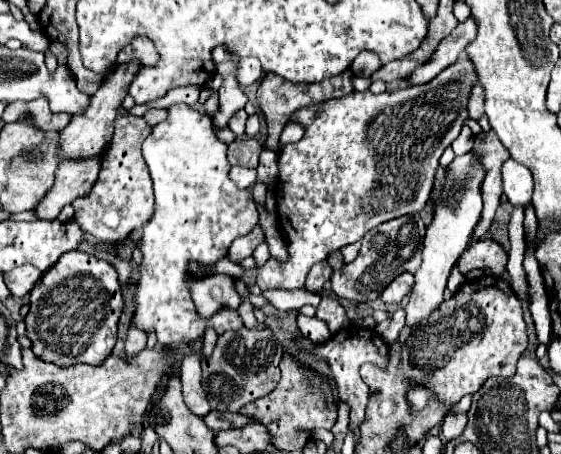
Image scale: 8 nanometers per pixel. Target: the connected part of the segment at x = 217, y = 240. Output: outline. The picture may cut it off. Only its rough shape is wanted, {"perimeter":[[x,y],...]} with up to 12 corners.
{"perimeter":[[187,104],[143,142],[131,326],[159,344],[243,328],[189,290],[259,222],[227,144]]}

